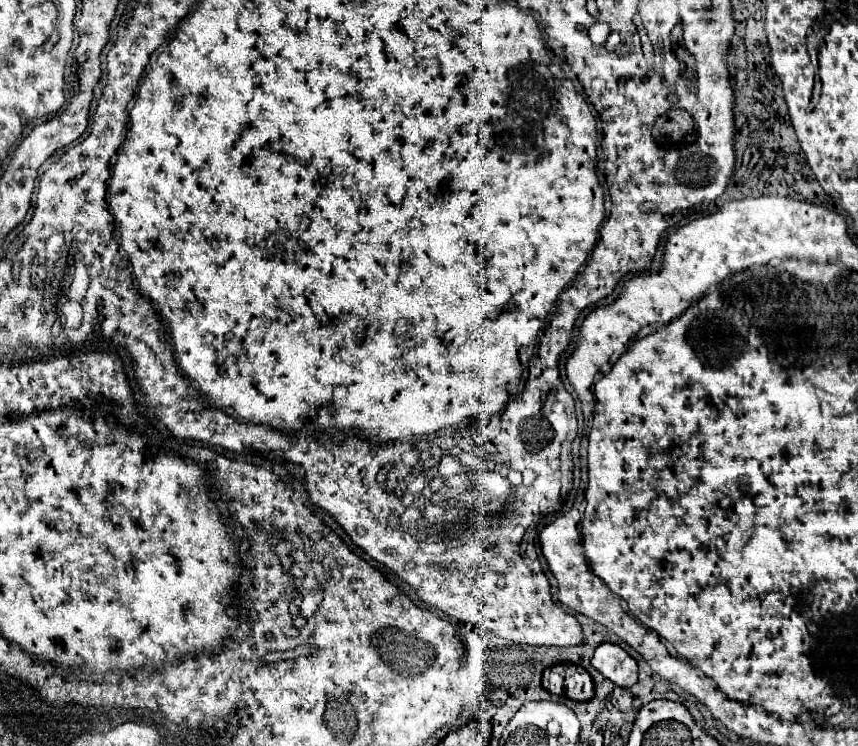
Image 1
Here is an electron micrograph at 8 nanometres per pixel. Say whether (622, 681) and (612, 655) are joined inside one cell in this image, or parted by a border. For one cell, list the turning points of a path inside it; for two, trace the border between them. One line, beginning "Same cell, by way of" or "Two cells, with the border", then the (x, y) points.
Same cell, by way of (611, 674)

